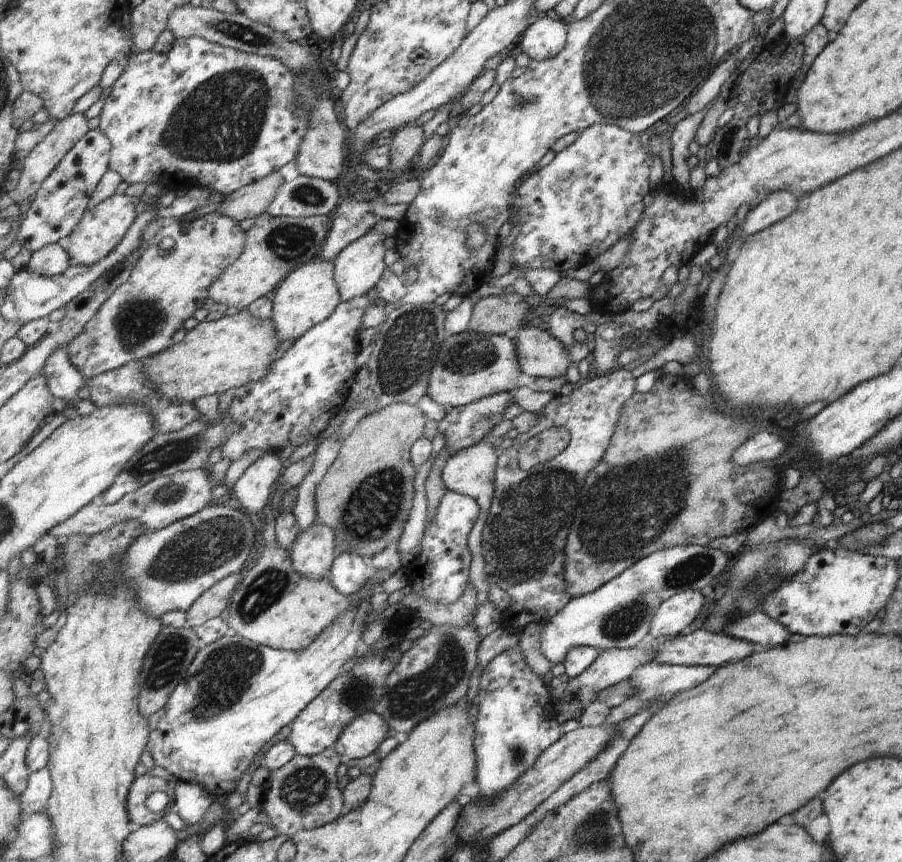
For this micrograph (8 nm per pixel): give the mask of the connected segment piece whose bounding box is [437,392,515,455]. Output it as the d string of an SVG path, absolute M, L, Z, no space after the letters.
M500 392L477 402L451 408L438 422L437 430L446 438L451 455L489 439L489 432L504 420L508 406L515 405L511 394Z

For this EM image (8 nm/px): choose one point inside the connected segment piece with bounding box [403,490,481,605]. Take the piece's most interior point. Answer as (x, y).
(440, 572)

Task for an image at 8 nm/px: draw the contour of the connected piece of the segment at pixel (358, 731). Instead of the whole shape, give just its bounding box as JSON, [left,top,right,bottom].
[334,713,390,758]

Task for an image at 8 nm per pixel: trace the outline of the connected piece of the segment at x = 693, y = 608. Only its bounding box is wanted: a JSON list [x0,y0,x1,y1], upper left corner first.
[652,590,703,640]

